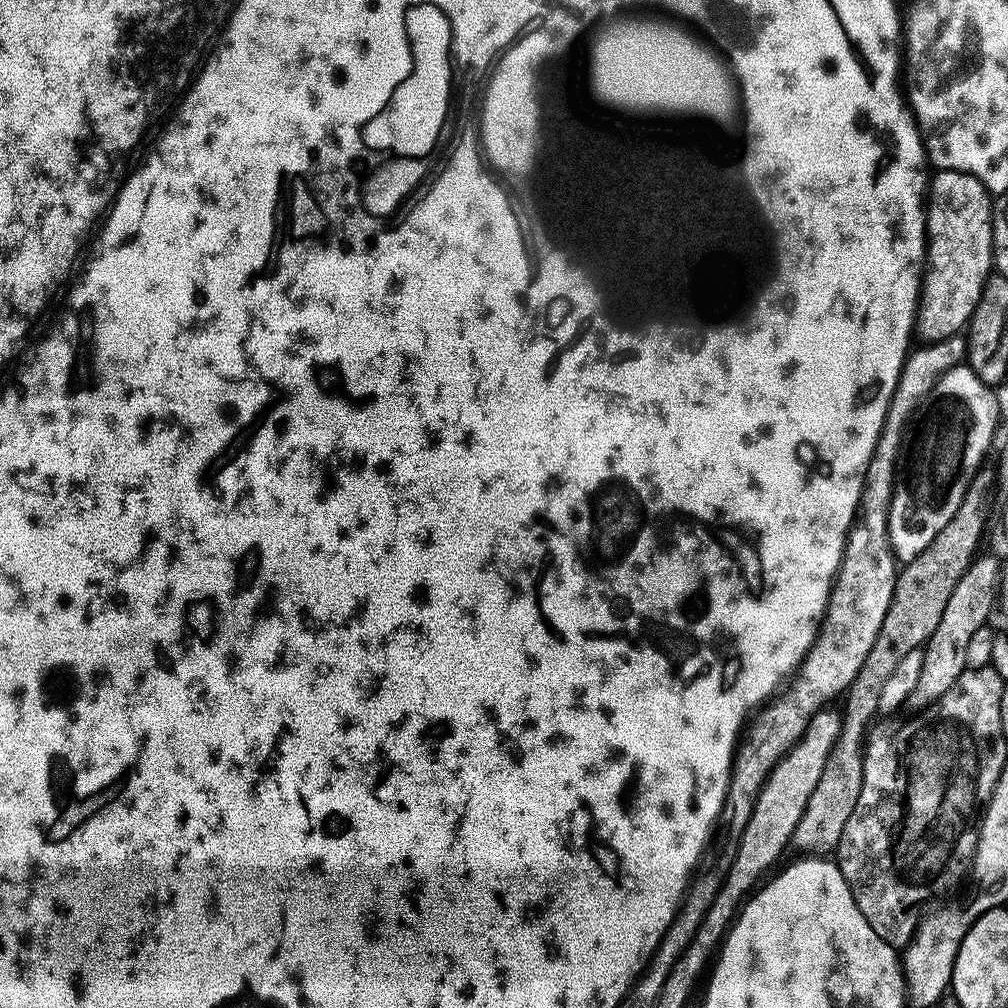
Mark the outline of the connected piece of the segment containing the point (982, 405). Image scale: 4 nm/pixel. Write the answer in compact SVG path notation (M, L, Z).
M967 366L950 369L934 386L923 409L924 417L922 412L915 421L916 429L914 424L898 461L888 523L892 553L897 561L918 558L962 506L968 487L992 448L992 439L1000 424L1000 400L992 392L995 391Z

